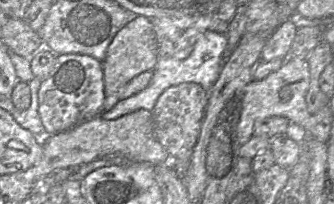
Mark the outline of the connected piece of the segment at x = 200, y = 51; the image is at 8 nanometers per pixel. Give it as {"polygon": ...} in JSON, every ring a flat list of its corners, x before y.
{"polygon":[[206,31,198,37,194,49,188,58,178,60,159,56,157,63,152,70,153,76,148,86,141,92,127,99,120,100,112,109,104,111,101,114,102,118,105,120,115,120,139,109,152,111,158,98,165,90,181,83,194,82,209,91,216,82,223,67,227,43,228,39,226,34]]}

